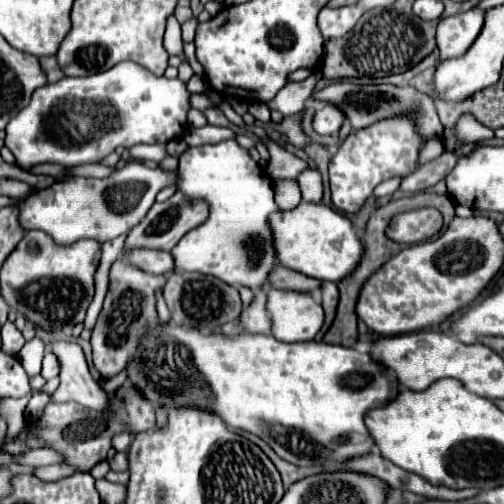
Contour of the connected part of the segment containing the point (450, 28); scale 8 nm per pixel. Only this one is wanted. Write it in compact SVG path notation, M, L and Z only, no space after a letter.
M471 8L463 14L441 18L437 26L437 48L439 62L449 58L459 58L467 52L467 48L475 42L483 28L485 10Z

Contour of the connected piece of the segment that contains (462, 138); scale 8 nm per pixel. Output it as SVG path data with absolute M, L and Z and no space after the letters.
M463 114L463 118L459 118L457 126L453 126L451 130L445 130L443 136L455 138L455 140L459 140L459 146L465 146L471 142L494 138L494 131L479 123L473 115Z

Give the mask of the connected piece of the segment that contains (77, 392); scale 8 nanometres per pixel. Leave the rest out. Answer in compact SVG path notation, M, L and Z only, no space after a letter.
M55 342L53 352L61 362L61 384L51 394L51 400L77 402L87 410L107 410L109 396L91 378L81 346L75 342Z

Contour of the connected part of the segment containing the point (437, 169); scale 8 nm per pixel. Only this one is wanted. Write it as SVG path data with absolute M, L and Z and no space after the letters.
M445 148L445 152L439 158L431 160L431 162L425 162L411 176L403 178L399 190L403 190L403 192L419 192L419 190L431 188L433 184L443 180L455 168L457 160L459 160L457 148Z

